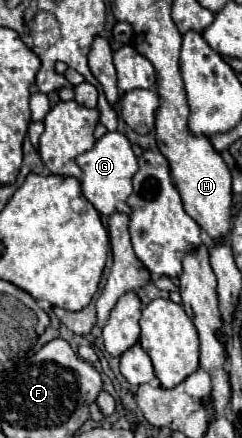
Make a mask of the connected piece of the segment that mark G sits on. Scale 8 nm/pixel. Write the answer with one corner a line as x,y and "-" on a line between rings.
114,131
106,133
102,139
96,141
96,145
78,155
76,163
84,171
82,175
82,195
96,207
100,215
114,215
114,213
128,213
130,215
130,205
126,199
132,195
132,177
138,171
138,159
130,147
130,141
126,135

